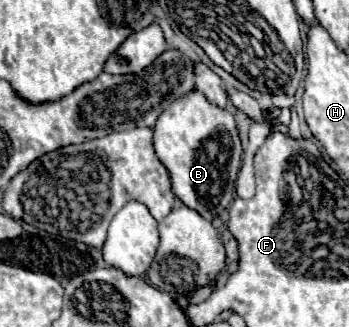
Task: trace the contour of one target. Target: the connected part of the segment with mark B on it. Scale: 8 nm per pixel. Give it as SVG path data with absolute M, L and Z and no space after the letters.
M200 90L188 92L160 114L154 126L154 150L170 172L174 194L206 220L222 214L234 200L234 184L242 156L236 120L228 110L210 102Z

